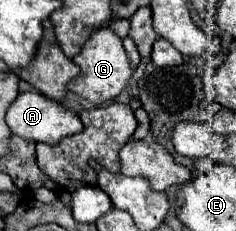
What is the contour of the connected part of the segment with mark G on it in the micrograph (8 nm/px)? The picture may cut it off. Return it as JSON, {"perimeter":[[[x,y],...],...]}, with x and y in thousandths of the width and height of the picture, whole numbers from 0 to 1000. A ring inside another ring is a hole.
{"perimeter":[[[419,121],[403,130],[369,190],[343,208],[343,225],[309,251],[309,268],[335,286],[343,320],[292,355],[292,390],[377,442],[394,442],[403,459],[428,459],[436,442],[462,442],[479,424],[504,416],[504,398],[521,398],[564,329],[564,303],[547,286],[547,251],[538,225],[521,208],[513,165],[470,139],[462,121]]]}

